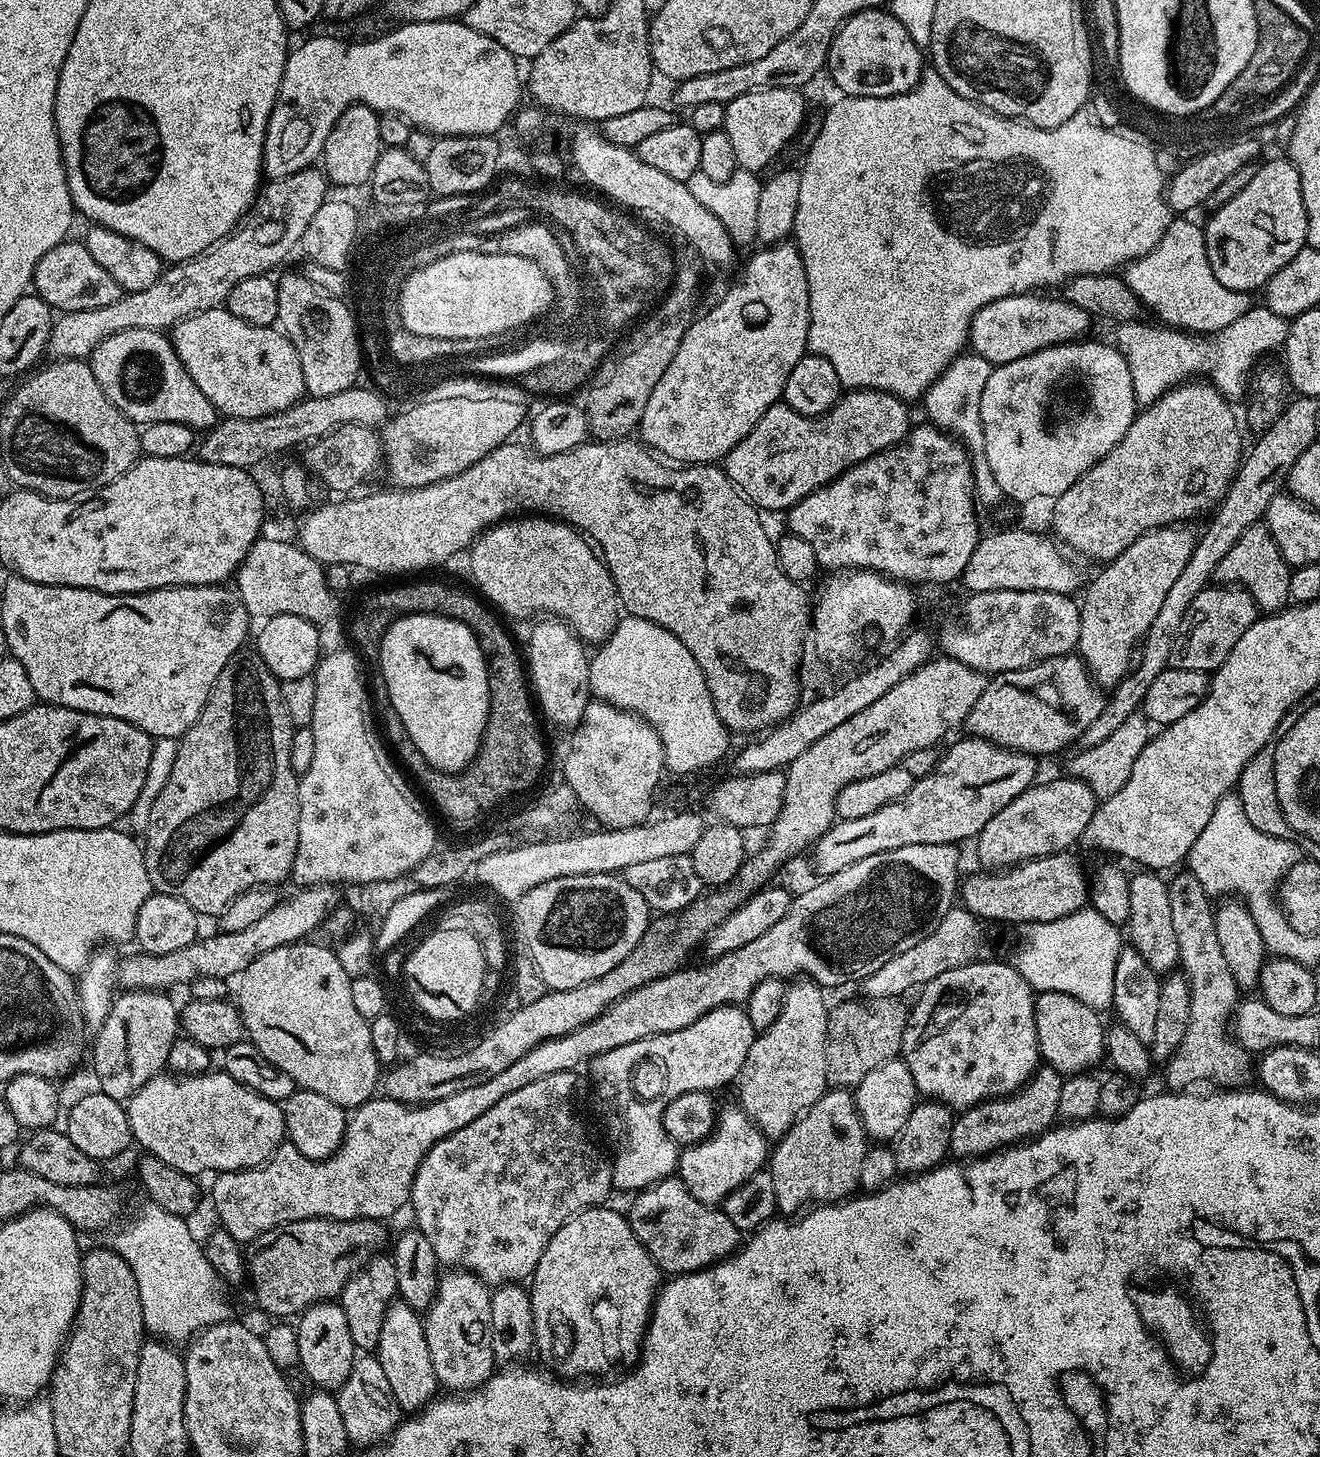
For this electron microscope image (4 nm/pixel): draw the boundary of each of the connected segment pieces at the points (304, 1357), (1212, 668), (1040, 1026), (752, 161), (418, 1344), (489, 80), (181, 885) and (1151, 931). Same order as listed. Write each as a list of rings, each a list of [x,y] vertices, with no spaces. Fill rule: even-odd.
[[[338,1302],[312,1304],[299,1313],[295,1321],[298,1334],[299,1371],[304,1371],[309,1385],[317,1389],[335,1393],[350,1378],[350,1370],[354,1366],[358,1349],[354,1346],[354,1338],[350,1338],[350,1325],[346,1323],[346,1314]]]
[[[1209,586],[1190,602],[1190,610],[1178,626],[1172,647],[1171,667],[1178,670],[1198,670],[1213,673],[1224,664],[1225,658],[1234,650],[1234,642],[1250,630],[1258,618],[1254,598],[1239,586]]]
[[[1039,993],[1034,1010],[1034,1026],[1038,1034],[1041,1061],[1065,1077],[1095,1069],[1095,1064],[1099,1060],[1103,1061],[1106,1056],[1104,1049],[1106,1024],[1100,1021],[1100,1016],[1101,1013],[1097,1009],[1086,1006],[1086,1002],[1078,1002],[1078,998],[1070,994]]]
[[[799,88],[754,90],[724,105],[726,122],[722,130],[734,146],[734,158],[741,169],[760,174],[771,160],[779,158],[780,151],[799,134],[804,124],[804,94]]]
[[[394,1302],[382,1318],[382,1330],[378,1334],[378,1346],[374,1355],[390,1382],[390,1394],[398,1402],[401,1413],[416,1414],[428,1407],[438,1396],[434,1374],[434,1362],[430,1362],[430,1350],[426,1347],[426,1334],[421,1313],[403,1302]]]
[[[460,18],[439,20],[438,22],[418,22],[417,24],[404,22],[396,27],[400,28],[386,33],[385,36],[376,36],[373,40],[360,40],[357,44],[347,44],[346,41],[335,40],[332,36],[316,36],[313,40],[308,40],[305,44],[298,45],[297,48],[295,45],[289,51],[286,70],[282,74],[282,86],[278,90],[278,98],[276,99],[274,110],[270,114],[268,133],[264,139],[263,175],[268,180],[286,178],[298,170],[313,167],[321,159],[326,146],[326,138],[330,138],[330,130],[334,130],[338,118],[342,118],[344,111],[355,104],[364,104],[368,108],[373,108],[378,114],[381,112],[398,114],[403,120],[407,120],[413,129],[430,132],[437,138],[441,136],[490,136],[499,133],[499,128],[507,120],[509,123],[515,117],[522,104],[522,101],[520,101],[520,92],[522,96],[522,68],[520,72],[519,66],[516,65],[519,64],[517,57],[513,56],[510,50],[506,50],[506,46],[494,42],[494,38],[490,38],[486,34],[478,34],[478,30],[474,30]]]
[[[241,650],[236,652],[230,662],[226,662],[226,666],[222,666],[222,674],[218,674],[218,682],[214,682],[214,686],[210,690],[210,698],[206,702],[206,706],[202,710],[202,714],[198,714],[198,722],[194,722],[194,726],[190,726],[190,730],[179,737],[180,745],[178,746],[178,758],[174,758],[174,770],[170,770],[170,778],[166,778],[166,786],[162,786],[162,794],[158,794],[158,798],[154,798],[154,806],[151,807],[149,824],[147,831],[143,833],[143,850],[144,861],[146,862],[146,870],[150,874],[150,882],[153,889],[162,894],[170,894],[174,898],[182,898],[182,902],[186,902],[201,917],[212,918],[219,917],[221,912],[226,910],[226,906],[230,902],[234,902],[234,898],[238,898],[238,894],[242,894],[251,888],[262,888],[265,886],[280,886],[280,883],[291,877],[292,867],[294,866],[294,854],[298,850],[298,814],[300,807],[298,806],[298,790],[300,789],[300,781],[296,771],[290,766],[290,738],[294,731],[292,720],[288,717],[286,706],[282,702],[282,694],[280,693],[280,681],[276,679],[275,674],[266,666],[266,662],[262,662],[262,658],[254,650]]]
[[[1136,870],[1140,872],[1131,873],[1128,889],[1130,890],[1130,918],[1126,925],[1126,936],[1130,939],[1131,947],[1146,958],[1146,966],[1154,970],[1157,974],[1167,974],[1179,965],[1180,955],[1178,954],[1178,938],[1174,935],[1174,921],[1170,915],[1170,894],[1165,877],[1152,870]]]

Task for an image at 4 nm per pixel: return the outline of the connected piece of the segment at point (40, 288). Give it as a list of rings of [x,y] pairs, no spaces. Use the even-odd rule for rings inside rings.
[[[69,238],[64,240],[54,250],[46,250],[42,258],[38,258],[38,266],[34,266],[31,287],[35,295],[43,298],[49,308],[57,313],[81,312],[82,310],[94,310],[102,306],[111,306],[118,302],[122,295],[122,289],[98,262],[94,262],[90,250],[79,239]]]

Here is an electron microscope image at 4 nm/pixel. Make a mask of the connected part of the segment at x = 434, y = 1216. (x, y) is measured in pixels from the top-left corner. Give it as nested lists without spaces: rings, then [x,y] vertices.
[[[575,1071],[549,1074],[546,1078],[538,1078],[538,1082],[530,1082],[530,1086],[522,1086],[522,1090],[514,1090],[514,1094],[506,1094],[502,1102],[490,1106],[486,1114],[478,1114],[478,1118],[474,1118],[470,1126],[462,1126],[462,1130],[442,1138],[428,1151],[426,1158],[422,1158],[414,1174],[410,1209],[412,1208],[413,1214],[416,1215],[415,1227],[419,1228],[422,1234],[426,1234],[430,1246],[434,1246],[434,1254],[441,1265],[448,1264],[444,1266],[455,1266],[457,1269],[473,1272],[489,1286],[527,1281],[542,1258],[542,1250],[550,1246],[550,1238],[554,1238],[554,1234],[562,1230],[564,1223],[587,1208],[601,1207],[607,1201],[604,1199],[614,1192],[612,1161],[605,1153],[603,1156],[596,1149],[595,1142],[588,1137],[588,1132],[584,1129],[575,1106],[572,1105],[572,1099],[576,1096],[576,1075]]]

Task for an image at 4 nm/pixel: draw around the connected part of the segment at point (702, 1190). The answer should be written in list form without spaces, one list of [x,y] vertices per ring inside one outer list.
[[[738,1106],[721,1107],[716,1128],[702,1142],[689,1144],[678,1156],[678,1179],[698,1198],[698,1202],[723,1205],[724,1199],[742,1182],[761,1171],[770,1159],[770,1141]]]

